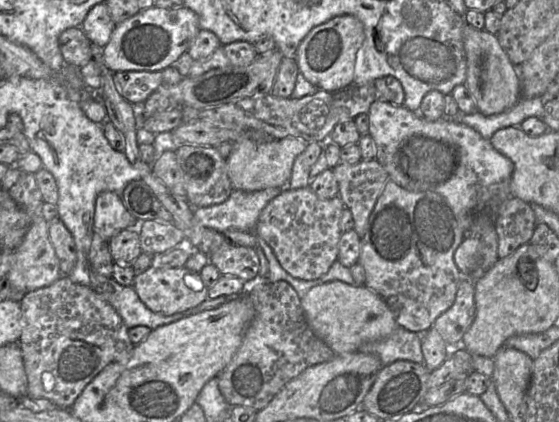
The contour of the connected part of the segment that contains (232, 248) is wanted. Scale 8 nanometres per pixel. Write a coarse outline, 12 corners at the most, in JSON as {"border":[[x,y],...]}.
{"border":[[231,242],[211,254],[221,275],[246,282],[260,268],[253,248]]}

